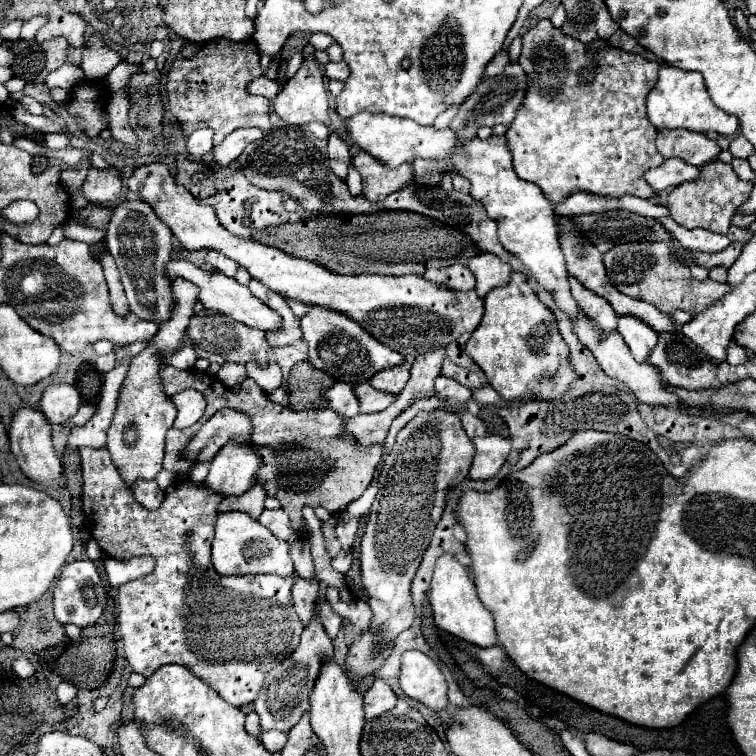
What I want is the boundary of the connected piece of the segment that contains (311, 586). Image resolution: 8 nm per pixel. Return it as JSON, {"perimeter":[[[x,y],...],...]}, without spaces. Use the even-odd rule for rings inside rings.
{"perimeter":[[[296,576],[294,580],[292,600],[294,600],[294,610],[302,624],[308,624],[308,616],[312,616],[312,604],[316,602],[316,588],[318,588],[318,578],[308,580],[308,578]]]}

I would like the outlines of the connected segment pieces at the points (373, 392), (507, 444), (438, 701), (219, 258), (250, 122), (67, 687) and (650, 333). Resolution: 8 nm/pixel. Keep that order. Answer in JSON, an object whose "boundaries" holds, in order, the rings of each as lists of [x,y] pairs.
{"boundaries":[[[[360,382],[356,386],[356,396],[360,400],[360,412],[366,412],[366,414],[386,410],[390,404],[396,402],[394,394],[384,392],[384,390],[376,390],[370,382]]],[[[488,434],[488,436],[476,436],[472,442],[476,446],[476,456],[470,468],[470,476],[474,480],[496,476],[496,472],[500,470],[500,466],[506,462],[510,454],[512,440],[504,436]]],[[[408,650],[402,656],[400,688],[408,698],[422,702],[434,712],[448,708],[446,680],[438,664],[418,650]]],[[[208,250],[206,262],[212,264],[216,270],[220,270],[220,272],[226,274],[226,276],[234,276],[234,274],[236,274],[236,268],[238,268],[238,264],[234,264],[232,258],[224,256],[222,252],[214,252],[214,250]]],[[[210,40],[204,42],[200,56],[194,56],[194,60],[184,60],[182,56],[178,56],[168,74],[168,100],[172,114],[182,124],[184,136],[190,136],[198,128],[212,128],[216,132],[214,144],[218,146],[236,128],[258,126],[268,130],[270,100],[266,96],[252,96],[248,92],[248,84],[258,76],[268,76],[274,80],[276,64],[272,62],[264,72],[260,68],[258,48],[252,40]]],[[[64,680],[64,682],[58,684],[56,694],[58,694],[58,702],[60,702],[60,704],[70,704],[70,702],[74,700],[74,696],[76,696],[76,686]]],[[[618,316],[618,332],[638,362],[648,360],[648,352],[656,346],[656,330],[638,316]]]]}

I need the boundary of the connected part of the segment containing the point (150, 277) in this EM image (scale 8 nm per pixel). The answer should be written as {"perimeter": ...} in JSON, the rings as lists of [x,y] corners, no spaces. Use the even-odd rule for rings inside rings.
{"perimeter":[[[124,200],[114,208],[106,232],[106,248],[114,256],[130,310],[144,320],[168,320],[172,296],[168,296],[166,264],[172,260],[172,232],[154,216],[154,210],[140,200]]]}

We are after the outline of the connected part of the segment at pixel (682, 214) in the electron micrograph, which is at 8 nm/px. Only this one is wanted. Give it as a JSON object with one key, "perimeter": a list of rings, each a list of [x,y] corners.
{"perimeter":[[[712,160],[700,166],[700,178],[678,184],[666,198],[666,208],[670,218],[684,228],[704,228],[716,234],[726,234],[730,228],[732,212],[748,200],[752,192],[752,182],[740,180],[736,172],[732,172],[732,164],[724,164],[720,160]]]}

